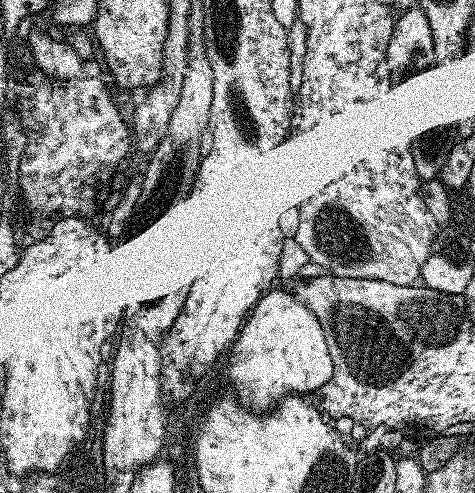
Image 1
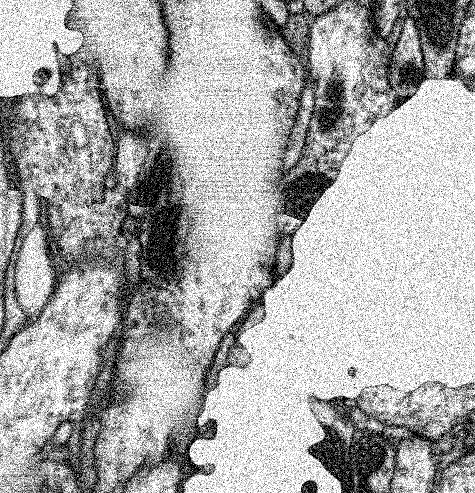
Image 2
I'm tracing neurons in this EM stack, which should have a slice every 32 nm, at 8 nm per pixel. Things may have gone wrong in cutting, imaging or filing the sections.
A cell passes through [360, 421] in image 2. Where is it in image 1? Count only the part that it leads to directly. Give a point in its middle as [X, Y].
[371, 442]

